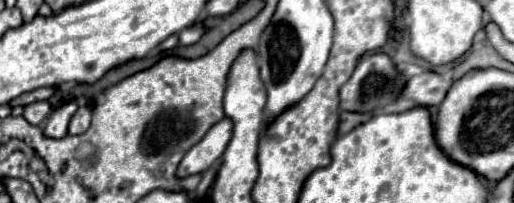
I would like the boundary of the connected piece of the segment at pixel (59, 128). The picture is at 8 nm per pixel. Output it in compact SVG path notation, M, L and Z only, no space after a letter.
M71 101L71 103L65 103L61 107L57 107L49 119L45 121L45 127L43 127L43 135L45 137L51 137L51 139L61 139L67 135L67 125L69 125L69 119L73 117L73 113L77 111L77 101Z

